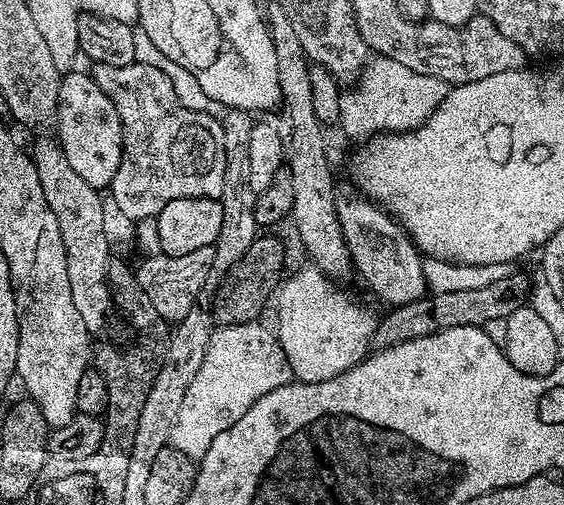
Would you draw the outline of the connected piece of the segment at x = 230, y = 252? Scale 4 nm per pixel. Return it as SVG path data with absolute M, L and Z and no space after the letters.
M226 109L219 119L221 123L221 143L225 149L225 171L223 172L223 192L220 204L223 208L223 228L219 228L219 236L213 251L212 273L223 276L251 248L251 244L259 237L259 227L255 220L255 204L257 195L251 188L251 172L247 168L247 140L251 140L251 128L254 119L250 111Z

